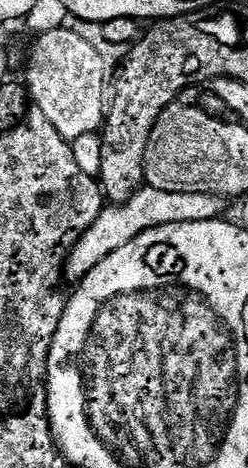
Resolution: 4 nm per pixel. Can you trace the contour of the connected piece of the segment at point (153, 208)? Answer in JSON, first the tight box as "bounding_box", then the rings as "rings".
{"bounding_box":[62,184,226,280],"rings":[[[147,184],[140,187],[130,196],[130,200],[105,205],[103,212],[86,228],[86,232],[72,246],[62,266],[62,274],[66,279],[79,280],[87,276],[110,252],[118,252],[118,248],[126,248],[130,240],[142,236],[150,228],[173,226],[187,222],[215,222],[226,206],[225,199],[202,192],[162,192]]]}

